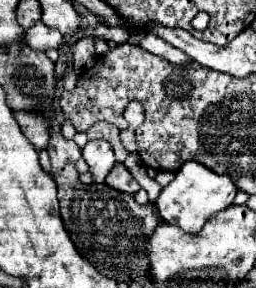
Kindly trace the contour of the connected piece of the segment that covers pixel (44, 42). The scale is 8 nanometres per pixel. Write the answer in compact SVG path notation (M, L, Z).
M37 21L31 29L27 29L23 33L23 39L25 43L31 47L31 49L37 49L37 51L47 51L47 49L57 49L63 35L57 31L57 29L47 29L47 25L43 25L41 21Z

